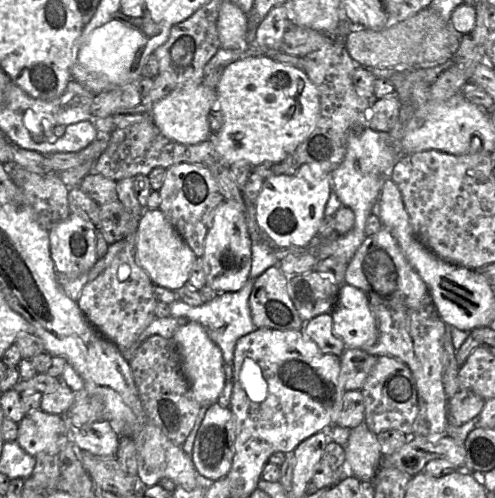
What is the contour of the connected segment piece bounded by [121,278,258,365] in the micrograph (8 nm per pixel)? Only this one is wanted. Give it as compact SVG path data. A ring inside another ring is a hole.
M249 278L239 291L219 293L215 299L200 306L190 306L178 298L169 305L171 316L167 318L154 318L135 342L129 348L121 352L122 356L129 362L142 342L148 337L159 335L164 338L173 338L175 331L180 326L187 324L189 321L194 321L201 324L207 331L209 337L219 346L225 364L232 365L237 341L242 336L258 329L252 321L249 305L254 280L255 279Z

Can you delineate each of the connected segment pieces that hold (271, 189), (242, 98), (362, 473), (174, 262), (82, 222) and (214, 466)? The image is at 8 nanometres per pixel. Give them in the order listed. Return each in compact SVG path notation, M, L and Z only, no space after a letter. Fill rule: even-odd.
M303 164L295 174L269 177L256 201L256 221L278 247L306 247L317 236L331 192L331 174L310 164Z
M268 56L241 57L228 64L216 87L216 106L223 116L220 131L210 138L225 161L246 161L252 166L280 163L292 154L314 130L320 112L319 94L314 83L300 68L283 64Z
M364 421L350 429L344 464L353 476L360 482L373 481L381 462L382 452L377 435L369 430Z
M145 208L136 231L136 259L155 285L177 292L187 285L197 256L160 208Z
M71 213L69 217L49 230L50 252L55 270L61 276L78 277L88 272L99 259L96 251L95 226L82 217Z
M218 403L208 406L191 454L197 472L210 481L227 476L235 455L234 438L231 410Z

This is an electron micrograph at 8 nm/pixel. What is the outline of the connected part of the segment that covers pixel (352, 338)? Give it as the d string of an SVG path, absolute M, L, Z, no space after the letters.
M344 283L331 311L334 334L349 349L365 350L378 339L375 316L370 310L366 294L359 288Z

